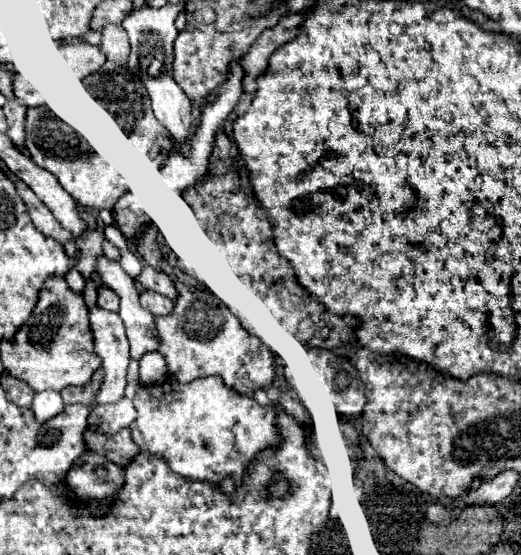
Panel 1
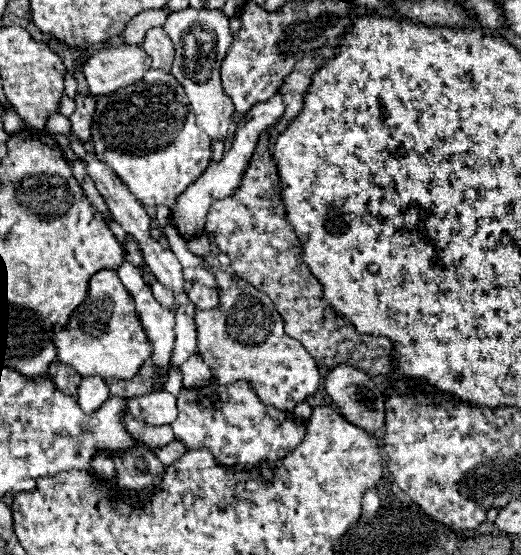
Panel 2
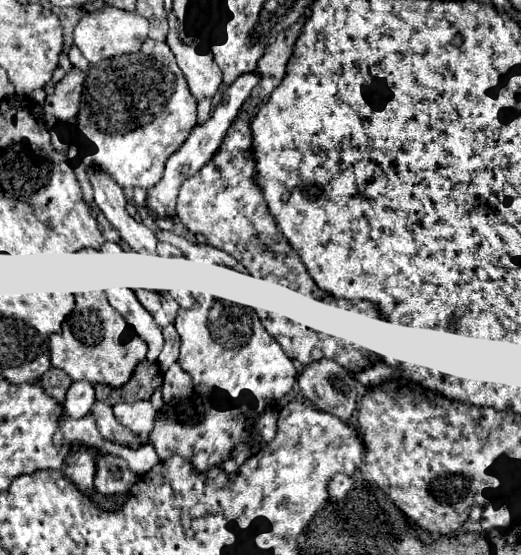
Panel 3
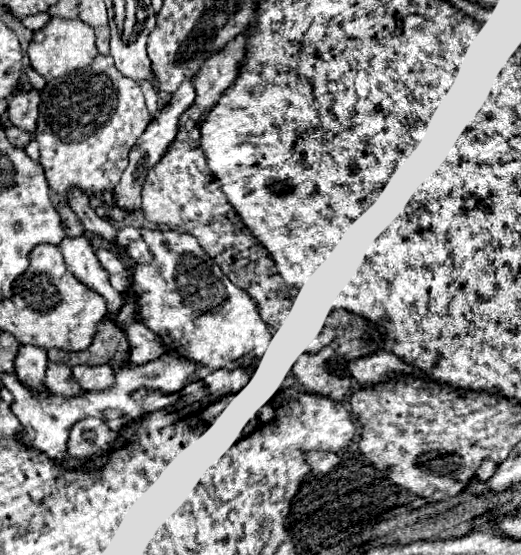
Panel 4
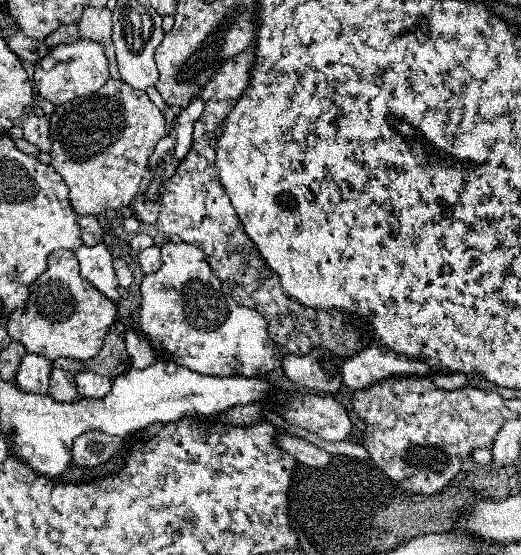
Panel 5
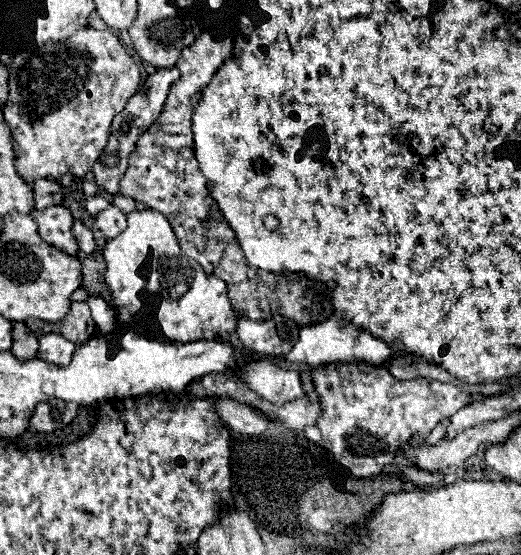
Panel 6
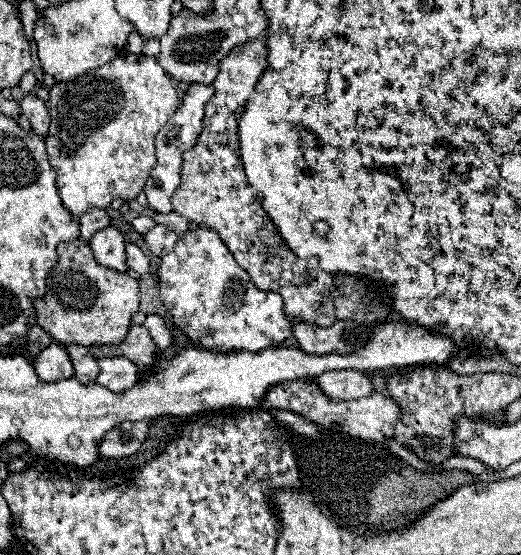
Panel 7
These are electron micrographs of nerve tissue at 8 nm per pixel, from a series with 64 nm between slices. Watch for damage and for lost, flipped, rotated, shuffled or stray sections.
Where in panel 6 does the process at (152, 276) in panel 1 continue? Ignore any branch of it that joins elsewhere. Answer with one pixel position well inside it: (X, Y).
(95, 206)

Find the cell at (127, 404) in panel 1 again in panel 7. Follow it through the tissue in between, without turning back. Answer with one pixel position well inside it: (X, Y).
(119, 375)

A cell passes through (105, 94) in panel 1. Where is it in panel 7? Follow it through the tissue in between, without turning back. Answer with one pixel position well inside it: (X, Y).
(102, 131)

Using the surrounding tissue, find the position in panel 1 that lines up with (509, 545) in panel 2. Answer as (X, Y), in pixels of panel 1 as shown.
(497, 513)

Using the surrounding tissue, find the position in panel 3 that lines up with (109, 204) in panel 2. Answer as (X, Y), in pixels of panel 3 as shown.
(87, 179)

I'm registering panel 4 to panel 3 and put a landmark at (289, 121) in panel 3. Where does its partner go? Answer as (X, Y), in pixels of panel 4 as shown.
(243, 120)

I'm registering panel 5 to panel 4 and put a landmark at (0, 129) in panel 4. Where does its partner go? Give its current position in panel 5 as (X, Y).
(15, 144)

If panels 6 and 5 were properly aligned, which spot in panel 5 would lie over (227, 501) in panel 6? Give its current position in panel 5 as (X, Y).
(284, 527)

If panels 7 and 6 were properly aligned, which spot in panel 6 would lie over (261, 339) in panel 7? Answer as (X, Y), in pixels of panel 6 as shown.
(201, 328)

